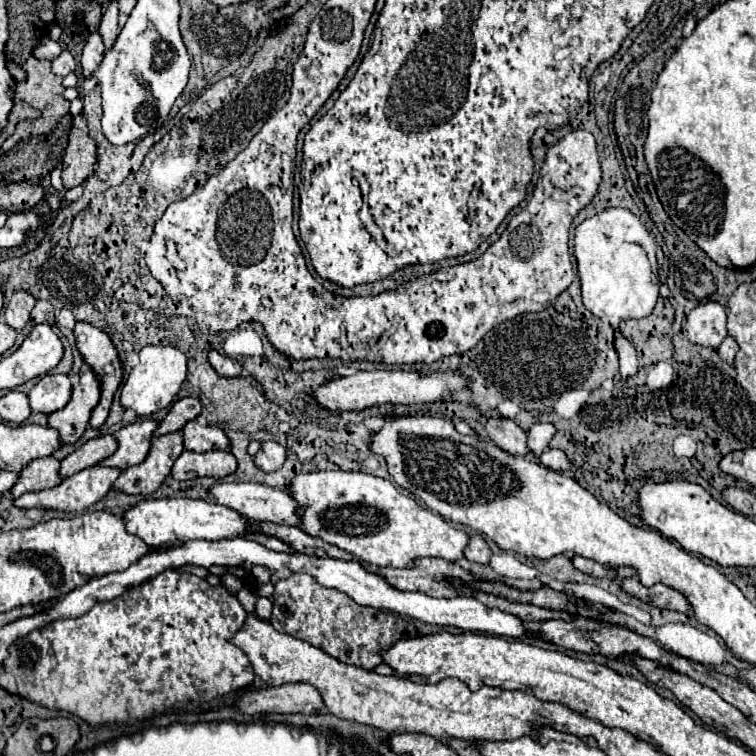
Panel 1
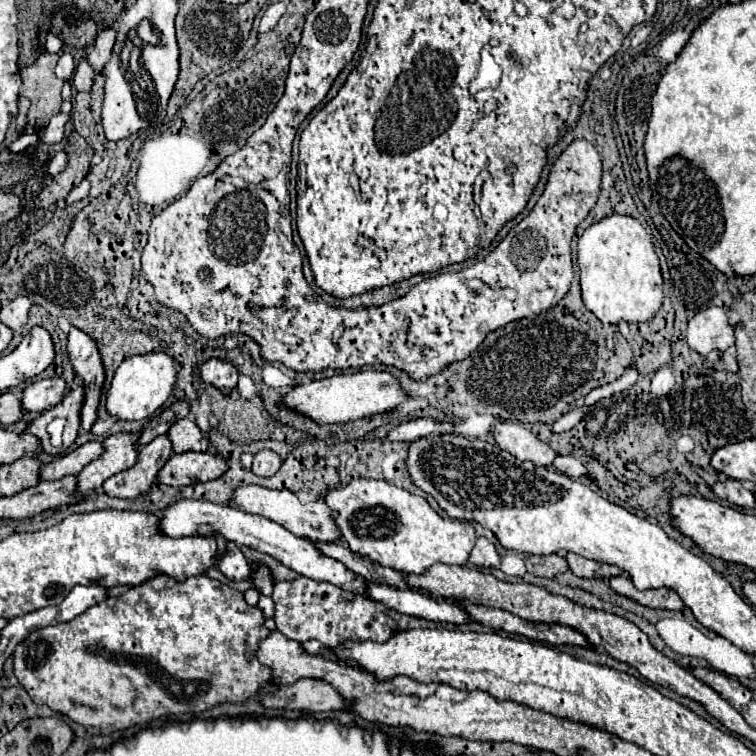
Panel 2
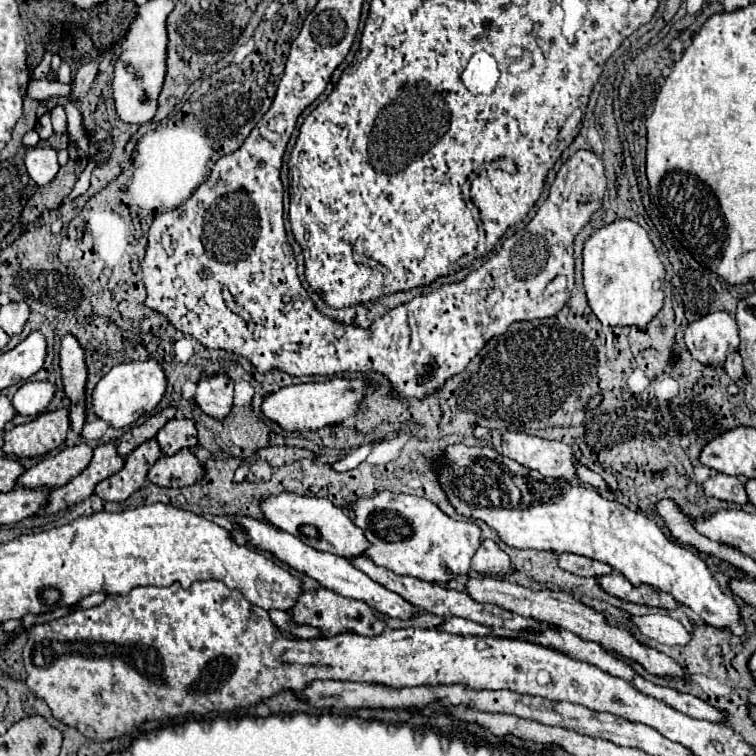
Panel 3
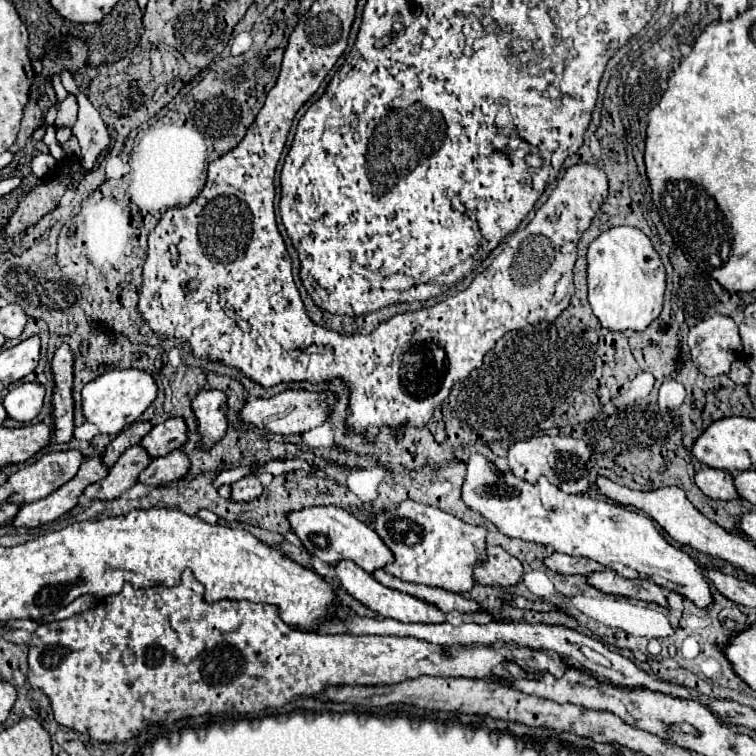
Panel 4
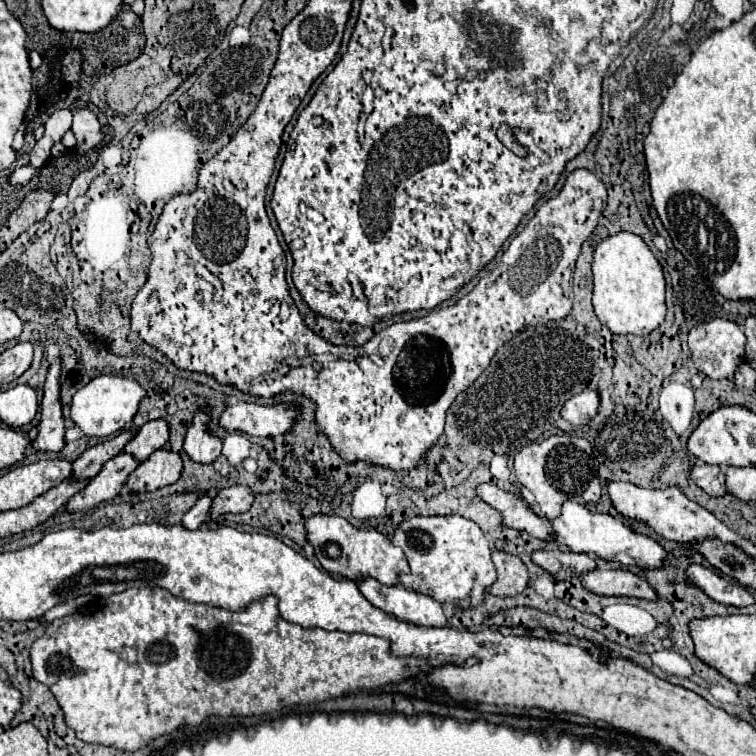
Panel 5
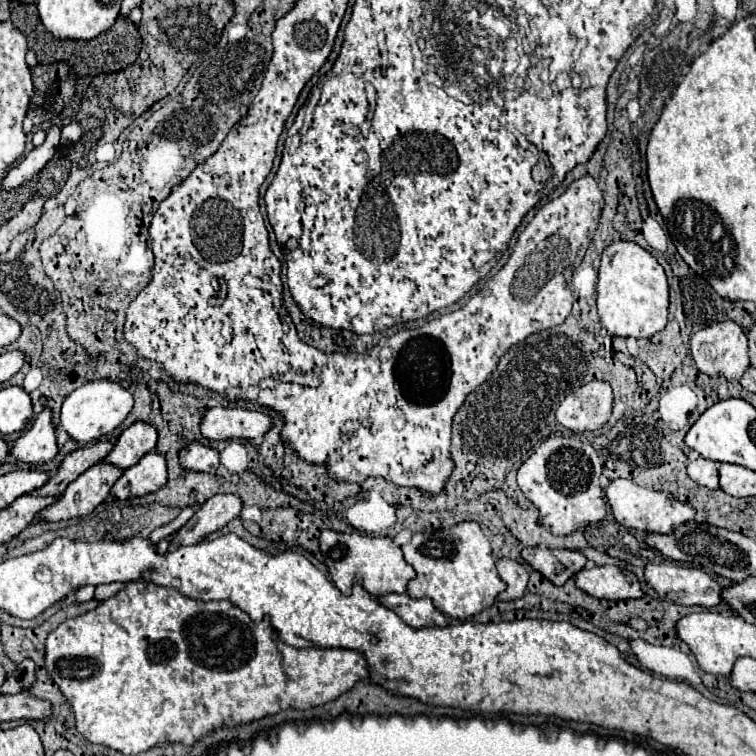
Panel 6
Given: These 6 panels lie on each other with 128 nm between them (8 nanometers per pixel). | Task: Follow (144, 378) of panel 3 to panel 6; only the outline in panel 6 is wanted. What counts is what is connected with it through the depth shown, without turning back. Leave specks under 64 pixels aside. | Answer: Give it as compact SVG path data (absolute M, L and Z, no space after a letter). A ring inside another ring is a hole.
M94 380L86 382L84 386L76 388L72 394L66 396L60 412L60 428L74 440L74 442L94 442L104 434L110 434L114 428L122 424L122 420L132 410L134 400L128 390L124 390L116 382L106 380Z

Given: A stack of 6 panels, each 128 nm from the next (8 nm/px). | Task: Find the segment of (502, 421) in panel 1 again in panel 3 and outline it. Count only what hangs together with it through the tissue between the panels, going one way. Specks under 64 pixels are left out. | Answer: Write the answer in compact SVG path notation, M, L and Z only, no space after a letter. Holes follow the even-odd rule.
M504 432L500 452L526 468L538 470L544 476L566 482L578 480L576 454L572 446L564 442L528 436L524 432Z

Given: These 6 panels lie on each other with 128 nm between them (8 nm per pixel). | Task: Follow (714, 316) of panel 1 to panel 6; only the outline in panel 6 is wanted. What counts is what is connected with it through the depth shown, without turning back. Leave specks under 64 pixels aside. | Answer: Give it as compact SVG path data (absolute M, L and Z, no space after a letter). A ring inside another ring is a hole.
M732 320L712 324L712 326L696 332L690 338L690 354L692 354L692 360L698 366L698 370L708 374L708 376L712 376L712 378L722 374L726 380L740 380L744 376L744 372L748 370L748 366L750 366L746 334Z

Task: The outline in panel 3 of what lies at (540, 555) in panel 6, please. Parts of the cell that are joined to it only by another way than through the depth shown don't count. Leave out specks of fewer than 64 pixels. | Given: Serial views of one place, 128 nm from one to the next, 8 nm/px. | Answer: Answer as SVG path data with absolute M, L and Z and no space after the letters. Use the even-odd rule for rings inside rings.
M560 554L558 564L560 564L560 568L564 568L566 572L572 572L576 576L602 576L602 574L612 572L612 568L608 564L596 562L592 558L578 556L578 554Z

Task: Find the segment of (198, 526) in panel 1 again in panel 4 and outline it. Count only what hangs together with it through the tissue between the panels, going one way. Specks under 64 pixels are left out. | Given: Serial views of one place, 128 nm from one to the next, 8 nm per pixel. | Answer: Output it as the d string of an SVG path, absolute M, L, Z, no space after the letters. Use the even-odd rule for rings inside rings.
M342 560L336 566L336 574L342 582L342 588L350 596L354 596L358 602L362 602L364 606L368 606L370 610L374 610L374 612L378 612L386 618L394 618L394 620L400 620L400 622L424 622L424 624L442 624L442 622L446 622L446 614L442 610L438 610L434 604L428 604L428 602L424 602L420 598L414 598L410 594L404 594L404 592L382 586L378 580L374 580L372 574L364 572L360 566L352 564L350 560Z

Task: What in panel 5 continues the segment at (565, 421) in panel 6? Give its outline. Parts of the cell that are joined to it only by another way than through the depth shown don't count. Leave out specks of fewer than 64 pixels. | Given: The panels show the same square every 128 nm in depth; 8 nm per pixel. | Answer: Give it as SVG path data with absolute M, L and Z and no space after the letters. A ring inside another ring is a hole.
M584 390L572 396L560 408L560 416L572 422L574 426L584 426L598 414L598 408L600 408L600 394L596 390Z

